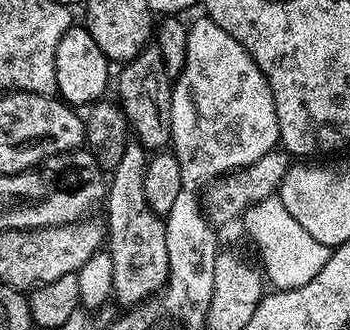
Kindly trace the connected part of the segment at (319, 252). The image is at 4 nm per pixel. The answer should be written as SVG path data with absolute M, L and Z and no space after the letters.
M278 196L258 202L247 211L245 218L246 221L251 221L247 234L259 249L258 261L261 263L262 273L270 285L272 282L275 290L301 288L301 284L309 284L309 280L313 280L311 274L317 276L315 270L321 272L321 268L325 268L332 247L321 244L321 240L313 240L313 236L309 236L309 232L305 232L305 228L301 228L301 224L293 220L289 208L281 204Z

